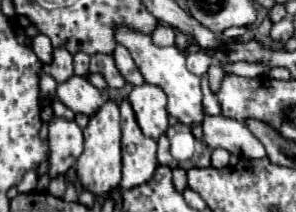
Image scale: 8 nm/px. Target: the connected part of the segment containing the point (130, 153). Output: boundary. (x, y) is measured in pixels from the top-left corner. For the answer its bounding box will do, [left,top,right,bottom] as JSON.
[120,99,158,191]

